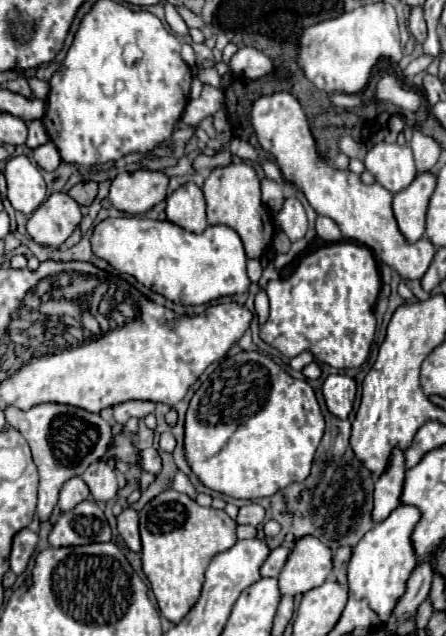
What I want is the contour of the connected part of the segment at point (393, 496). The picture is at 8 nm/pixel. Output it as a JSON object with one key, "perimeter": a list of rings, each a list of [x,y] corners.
{"perimeter":[[[393,450],[389,458],[389,466],[383,472],[383,476],[375,482],[375,494],[373,494],[373,512],[371,518],[373,522],[385,520],[401,502],[401,488],[403,488],[403,478],[405,478],[405,458],[401,450]]]}

